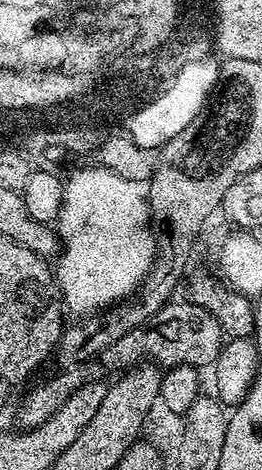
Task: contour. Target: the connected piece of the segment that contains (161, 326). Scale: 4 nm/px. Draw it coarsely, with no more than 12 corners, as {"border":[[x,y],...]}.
{"border":[[171,300],[116,339],[100,361],[117,371],[213,366],[222,324]]}

